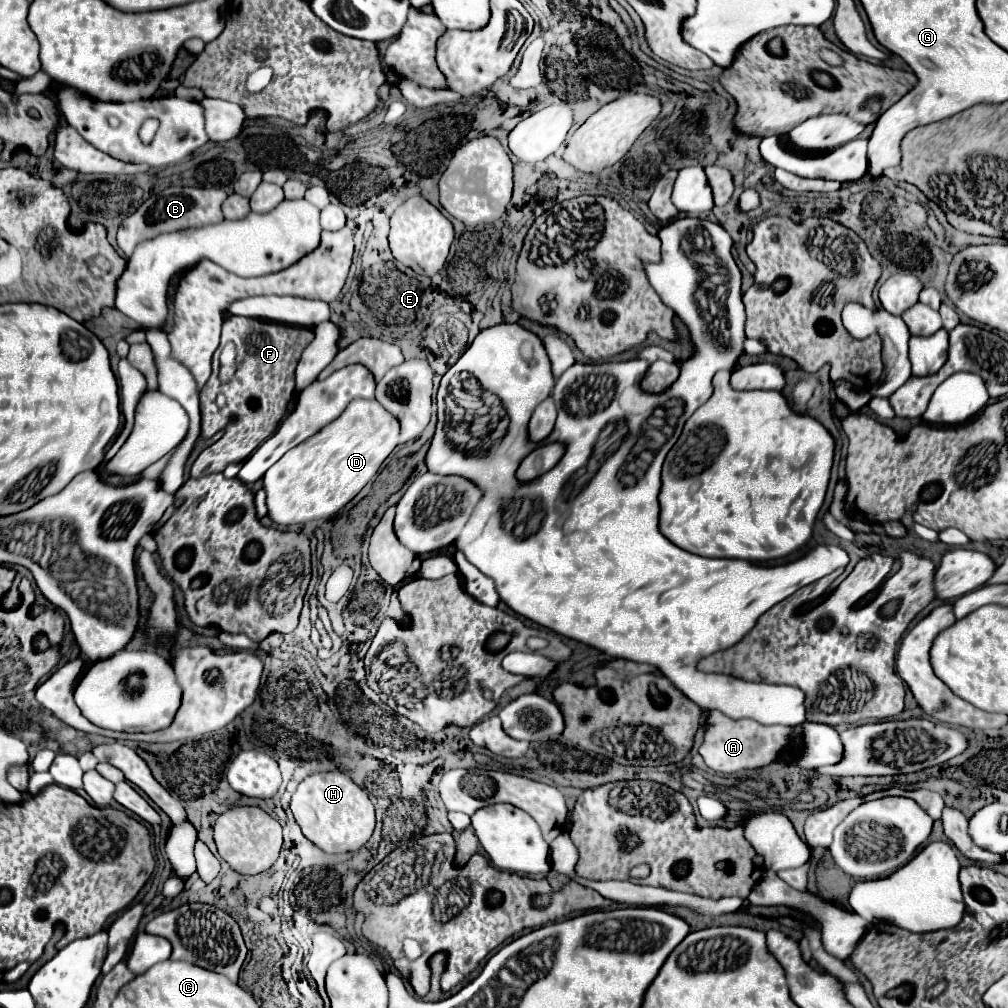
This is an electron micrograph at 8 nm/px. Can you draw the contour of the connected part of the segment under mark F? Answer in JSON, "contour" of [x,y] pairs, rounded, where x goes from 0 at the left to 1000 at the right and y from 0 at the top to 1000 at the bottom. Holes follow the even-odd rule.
{"contour":[[[227,313],[221,319],[219,341],[217,341],[215,349],[211,351],[211,371],[209,371],[207,379],[201,383],[201,387],[197,389],[199,435],[205,437],[205,435],[211,435],[213,431],[217,431],[217,435],[195,452],[195,456],[189,462],[189,474],[199,474],[205,470],[221,468],[221,464],[225,460],[245,456],[275,427],[281,411],[285,409],[285,401],[293,389],[293,363],[297,359],[299,349],[303,347],[303,343],[309,337],[311,337],[311,327],[299,325],[299,323],[279,323],[275,319],[271,321],[271,319],[263,319],[263,317],[255,317],[255,315],[241,315],[241,313]],[[225,339],[231,339],[235,345],[235,369],[225,381],[221,381],[221,379],[217,379],[215,369],[217,369],[217,349]],[[217,389],[225,393],[225,399],[221,405],[215,405],[215,401],[213,401],[213,393]]]}

